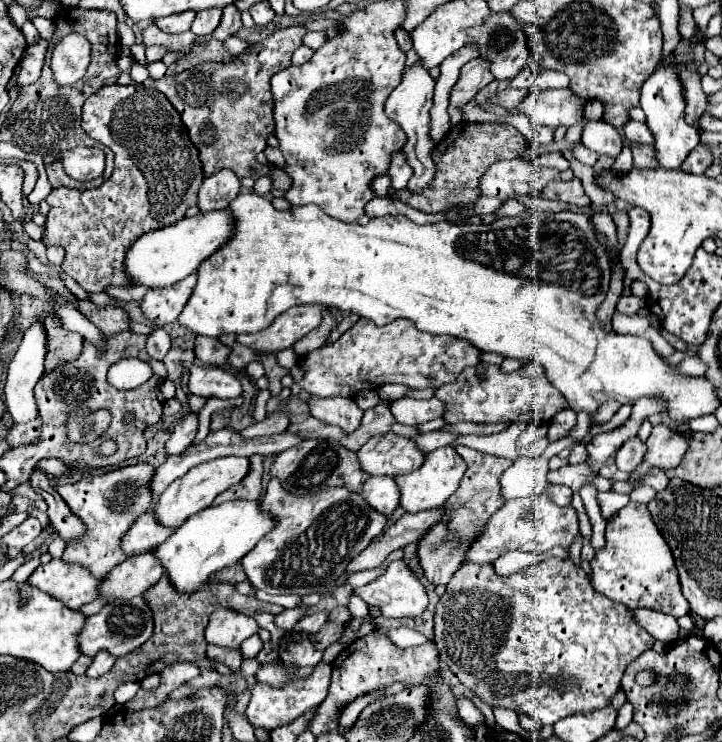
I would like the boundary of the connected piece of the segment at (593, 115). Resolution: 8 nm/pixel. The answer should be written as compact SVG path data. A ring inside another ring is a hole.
M588 100L585 105L585 118L587 120L600 120L604 112L604 106L598 100Z

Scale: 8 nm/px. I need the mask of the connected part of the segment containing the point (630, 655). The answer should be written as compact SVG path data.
M545 558L543 562L539 562L535 566L527 566L525 570L533 570L533 572L517 572L513 576L503 578L495 572L493 564L463 562L459 566L459 570L453 574L451 582L447 584L447 590L441 596L441 600L437 604L437 612L435 612L435 644L439 648L441 660L445 660L445 664L451 668L451 672L457 674L457 678L467 688L475 690L475 694L479 698L483 698L489 706L503 706L503 708L511 708L515 712L523 712L523 714L539 720L541 724L553 726L561 718L567 718L573 714L583 714L583 712L593 712L593 710L601 710L601 708L609 706L611 698L621 688L621 678L623 678L623 672L629 666L629 662L633 662L645 650L653 648L655 638L643 626L639 626L635 622L633 610L629 610L627 606L621 606L619 602L609 602L609 598L601 598L601 594L597 594L589 586L589 580L587 580L587 574L583 572L583 568L577 568L569 558Z

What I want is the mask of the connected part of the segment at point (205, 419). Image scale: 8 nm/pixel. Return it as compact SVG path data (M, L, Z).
M239 396L239 398L231 400L209 398L209 400L207 400L207 404L203 406L203 410L199 412L199 416L201 416L201 428L199 428L199 432L197 432L197 438L195 438L193 442L201 442L201 438L205 438L205 436L209 434L209 416L211 416L213 412L233 407L240 407L242 403L243 403L242 396Z

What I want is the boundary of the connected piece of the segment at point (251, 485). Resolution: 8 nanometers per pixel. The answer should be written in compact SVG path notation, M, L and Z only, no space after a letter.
M259 454L251 456L253 460L253 470L249 472L249 478L245 482L241 482L239 486L231 486L229 490L225 490L221 496L215 498L213 504L223 504L227 500L235 500L235 498L243 498L243 500L257 500L263 494L263 486L261 486L261 476L263 476L263 458Z

